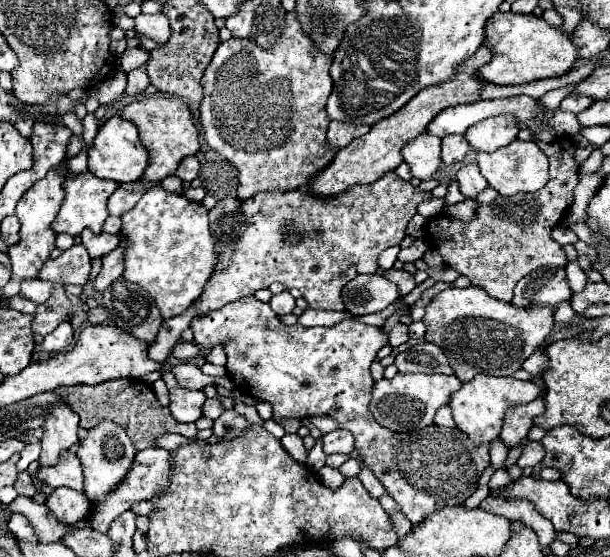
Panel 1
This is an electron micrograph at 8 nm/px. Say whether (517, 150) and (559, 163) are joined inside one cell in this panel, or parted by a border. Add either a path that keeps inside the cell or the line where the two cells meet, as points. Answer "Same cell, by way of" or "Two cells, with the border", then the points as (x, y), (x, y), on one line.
Two cells, with the border (499, 196), (511, 197), (518, 193), (533, 193), (548, 183), (549, 159), (535, 141)

